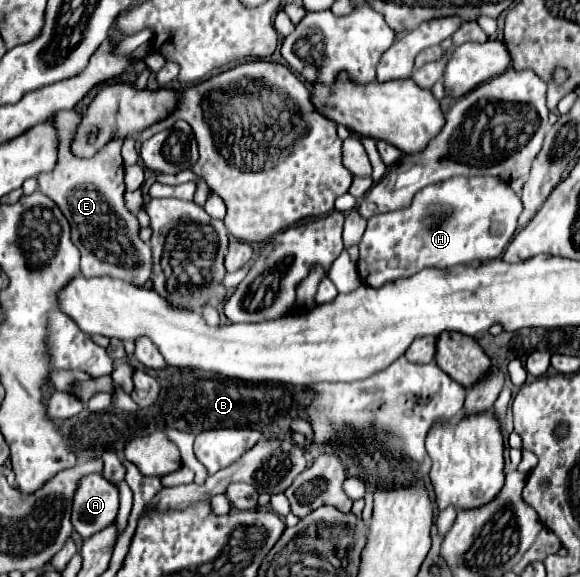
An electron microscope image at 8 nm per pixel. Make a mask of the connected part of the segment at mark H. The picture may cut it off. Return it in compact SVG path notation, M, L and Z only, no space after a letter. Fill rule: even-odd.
M453 177L429 187L423 187L415 193L411 205L407 209L375 215L367 221L367 229L363 239L359 241L361 257L357 261L359 275L363 283L371 287L385 285L387 281L395 281L399 277L411 277L425 267L441 267L449 269L453 265L463 265L471 261L489 261L501 257L503 249L511 241L517 219L521 213L521 199L515 195L507 181L499 177Z

